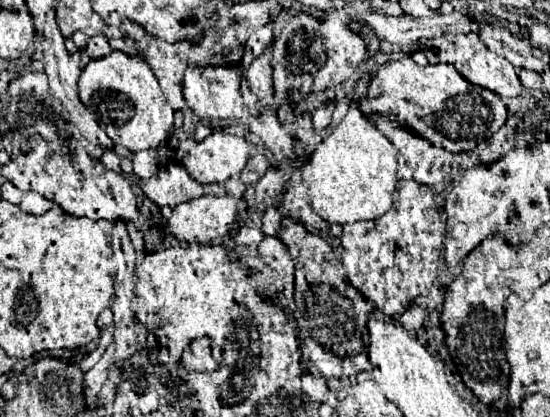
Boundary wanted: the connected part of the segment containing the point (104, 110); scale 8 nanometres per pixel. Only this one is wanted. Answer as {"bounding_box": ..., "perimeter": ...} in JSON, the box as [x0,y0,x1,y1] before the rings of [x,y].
{"bounding_box":[79,50,173,152],"perimeter":[[[111,50],[107,56],[91,60],[79,74],[79,100],[103,128],[113,130],[111,138],[131,152],[157,148],[173,128],[173,110],[163,100],[149,64],[137,54]]]}

